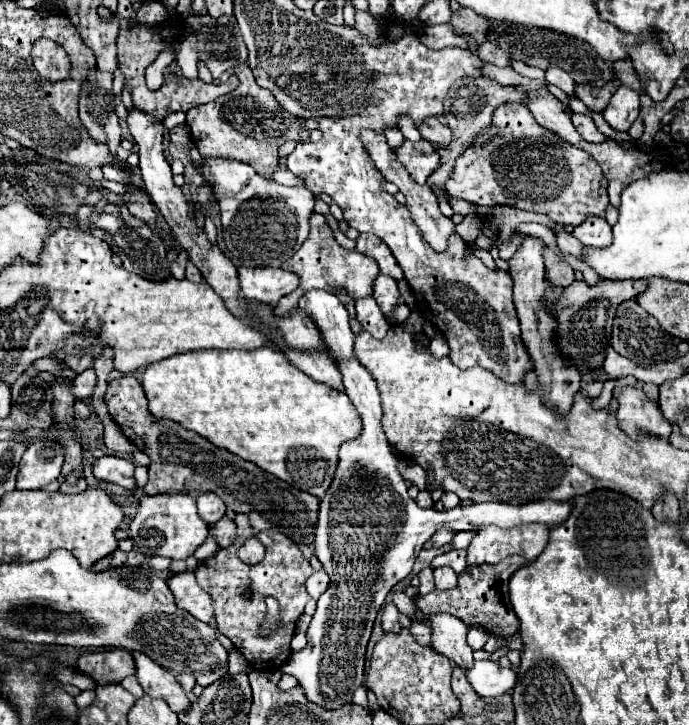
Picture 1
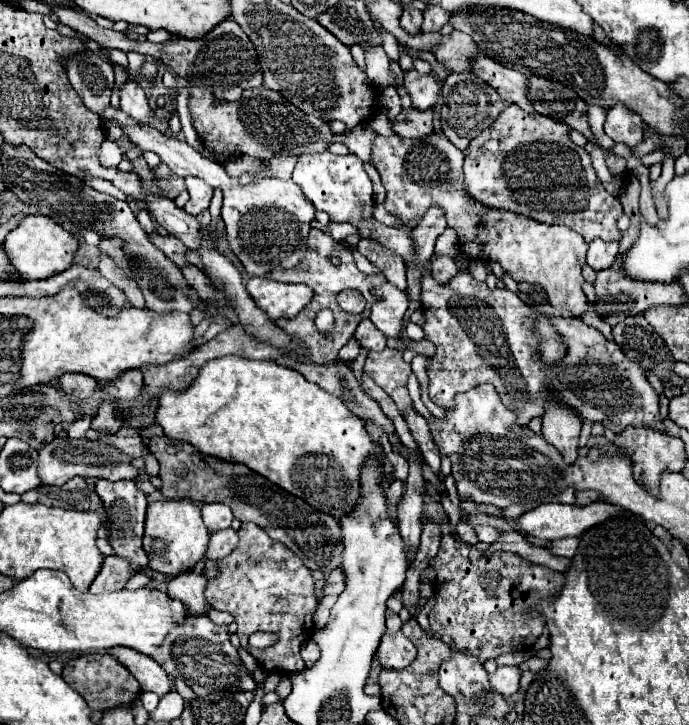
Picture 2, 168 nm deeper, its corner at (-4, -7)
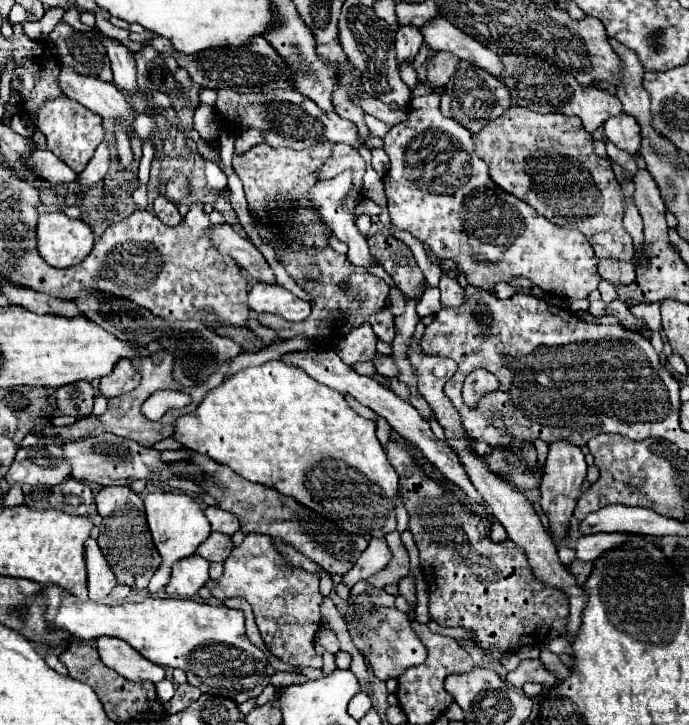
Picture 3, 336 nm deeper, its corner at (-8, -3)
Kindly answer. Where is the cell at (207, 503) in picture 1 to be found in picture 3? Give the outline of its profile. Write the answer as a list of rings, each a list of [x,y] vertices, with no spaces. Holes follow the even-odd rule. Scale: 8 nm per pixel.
[[[206,508],[204,510],[208,522],[212,524],[212,530],[214,532],[220,532],[220,534],[226,534],[226,536],[232,536],[234,532],[240,530],[240,524],[238,524],[238,518],[232,514],[232,512],[226,512],[222,508]]]

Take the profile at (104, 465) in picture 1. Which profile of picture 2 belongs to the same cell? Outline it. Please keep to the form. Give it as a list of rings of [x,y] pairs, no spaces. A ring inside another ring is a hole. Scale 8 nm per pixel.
[[[96,480],[96,492],[102,498],[106,512],[108,512],[108,532],[110,532],[110,544],[116,552],[116,556],[128,558],[132,562],[132,568],[142,570],[148,566],[148,558],[142,550],[142,534],[144,534],[144,516],[148,508],[146,494],[136,488],[136,480]]]

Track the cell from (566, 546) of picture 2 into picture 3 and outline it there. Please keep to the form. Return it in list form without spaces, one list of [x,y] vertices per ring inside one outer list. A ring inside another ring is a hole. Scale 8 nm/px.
[[[592,534],[582,536],[576,544],[576,556],[578,560],[596,560],[600,554],[608,552],[608,548],[618,548],[624,544],[624,534]]]

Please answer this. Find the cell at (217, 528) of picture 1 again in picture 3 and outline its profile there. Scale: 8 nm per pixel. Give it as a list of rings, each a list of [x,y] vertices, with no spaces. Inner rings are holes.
[[[212,532],[196,550],[202,558],[208,562],[224,562],[232,552],[232,540],[230,536],[224,536],[220,532]]]

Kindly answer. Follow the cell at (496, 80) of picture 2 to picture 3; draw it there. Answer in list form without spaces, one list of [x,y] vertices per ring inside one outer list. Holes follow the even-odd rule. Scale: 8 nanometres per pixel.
[[[442,16],[432,18],[432,22],[424,24],[420,28],[420,32],[424,36],[424,44],[430,50],[452,52],[454,56],[468,60],[470,64],[480,66],[500,78],[504,66],[500,64],[498,56],[494,52],[490,52],[486,46],[482,46],[480,42],[476,42],[474,38],[466,36],[462,30],[458,30],[454,24],[450,24]]]

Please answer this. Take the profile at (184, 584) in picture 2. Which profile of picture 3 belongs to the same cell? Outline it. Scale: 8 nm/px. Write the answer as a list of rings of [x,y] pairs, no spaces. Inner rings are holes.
[[[198,554],[188,556],[172,566],[166,594],[170,598],[192,598],[208,582],[208,560]]]

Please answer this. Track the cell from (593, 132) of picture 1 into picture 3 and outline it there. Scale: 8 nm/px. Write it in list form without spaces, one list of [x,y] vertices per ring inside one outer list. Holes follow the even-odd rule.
[[[504,54],[500,58],[500,62],[504,64],[502,82],[508,86],[508,90],[512,94],[512,104],[524,106],[538,114],[562,112],[568,116],[580,116],[584,122],[584,128],[588,132],[594,132],[598,126],[604,124],[604,120],[624,112],[620,100],[614,94],[596,90],[596,88],[584,88],[576,82],[576,78],[572,74],[560,70],[554,64],[548,64],[546,60],[536,60],[536,56]]]

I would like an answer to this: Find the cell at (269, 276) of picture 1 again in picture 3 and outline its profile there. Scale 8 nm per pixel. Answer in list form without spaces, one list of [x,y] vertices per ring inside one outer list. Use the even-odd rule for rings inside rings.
[[[256,284],[250,290],[248,304],[254,312],[268,312],[282,316],[288,322],[302,322],[310,316],[312,306],[278,284]]]

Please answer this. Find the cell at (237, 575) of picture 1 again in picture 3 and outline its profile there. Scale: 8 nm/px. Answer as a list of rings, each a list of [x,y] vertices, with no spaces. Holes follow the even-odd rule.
[[[248,534],[244,542],[232,550],[224,562],[224,572],[216,580],[208,580],[206,588],[212,596],[224,600],[230,596],[240,596],[252,606],[256,626],[268,650],[294,666],[322,668],[322,656],[314,650],[314,636],[322,626],[318,576],[304,572],[302,568],[292,568],[284,564],[284,558],[274,548],[272,538],[264,534]]]

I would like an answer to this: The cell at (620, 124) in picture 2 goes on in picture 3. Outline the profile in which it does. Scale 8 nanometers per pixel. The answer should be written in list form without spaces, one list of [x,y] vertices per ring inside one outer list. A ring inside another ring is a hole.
[[[628,114],[614,116],[604,124],[604,130],[606,130],[606,138],[616,148],[620,148],[628,154],[638,154],[638,150],[640,150],[640,126],[632,116],[628,116]]]

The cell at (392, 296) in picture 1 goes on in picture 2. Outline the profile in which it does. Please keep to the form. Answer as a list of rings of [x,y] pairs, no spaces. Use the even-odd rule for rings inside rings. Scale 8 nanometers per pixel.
[[[382,282],[378,284],[378,288],[372,288],[372,296],[376,300],[372,304],[370,320],[384,336],[398,338],[402,334],[404,314],[408,310],[406,292],[398,290],[390,282]]]

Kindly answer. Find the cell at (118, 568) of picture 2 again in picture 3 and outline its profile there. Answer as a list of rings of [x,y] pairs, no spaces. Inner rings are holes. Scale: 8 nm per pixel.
[[[94,538],[86,540],[84,548],[86,558],[86,572],[88,572],[88,592],[90,600],[102,600],[108,596],[108,592],[118,584],[116,576],[112,574],[110,566],[106,564],[106,558],[102,556],[98,544]]]

